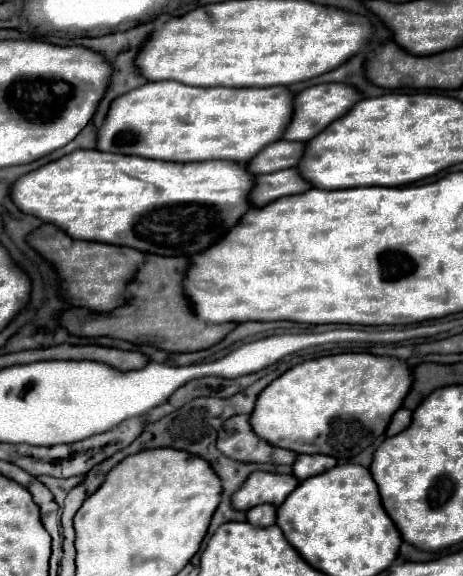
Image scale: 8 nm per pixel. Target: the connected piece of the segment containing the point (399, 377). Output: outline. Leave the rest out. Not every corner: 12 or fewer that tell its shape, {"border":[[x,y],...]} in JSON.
{"border":[[392,356],[306,360],[262,390],[266,442],[350,460],[412,388]]}

